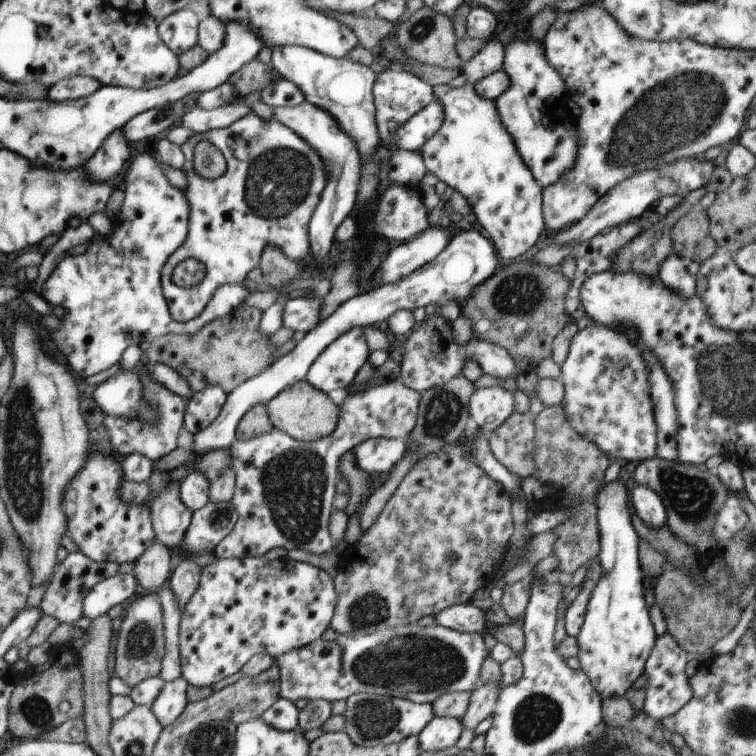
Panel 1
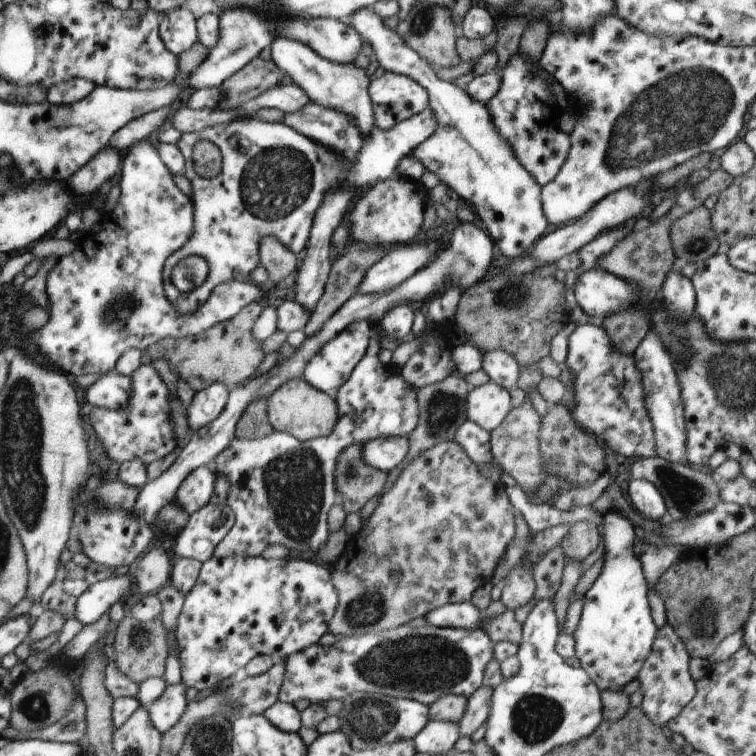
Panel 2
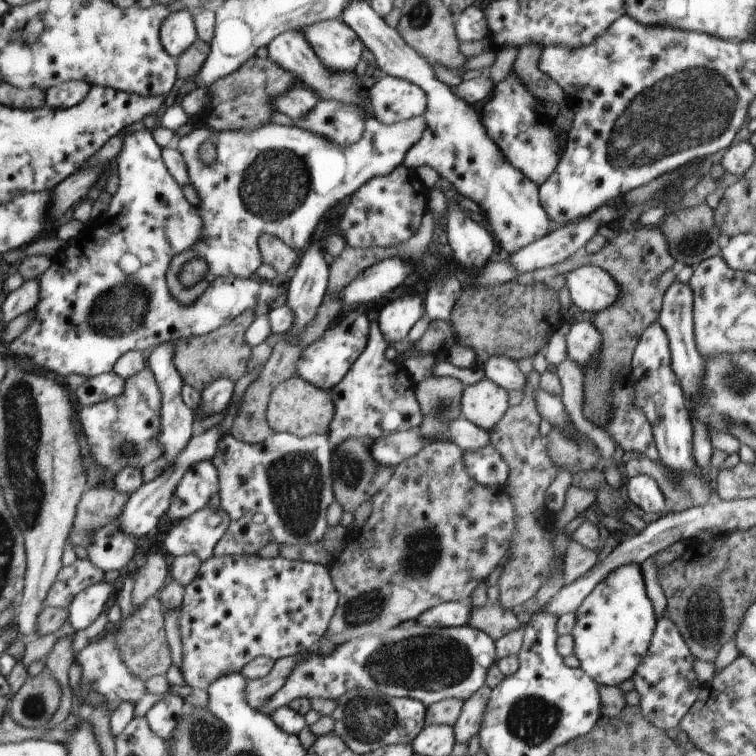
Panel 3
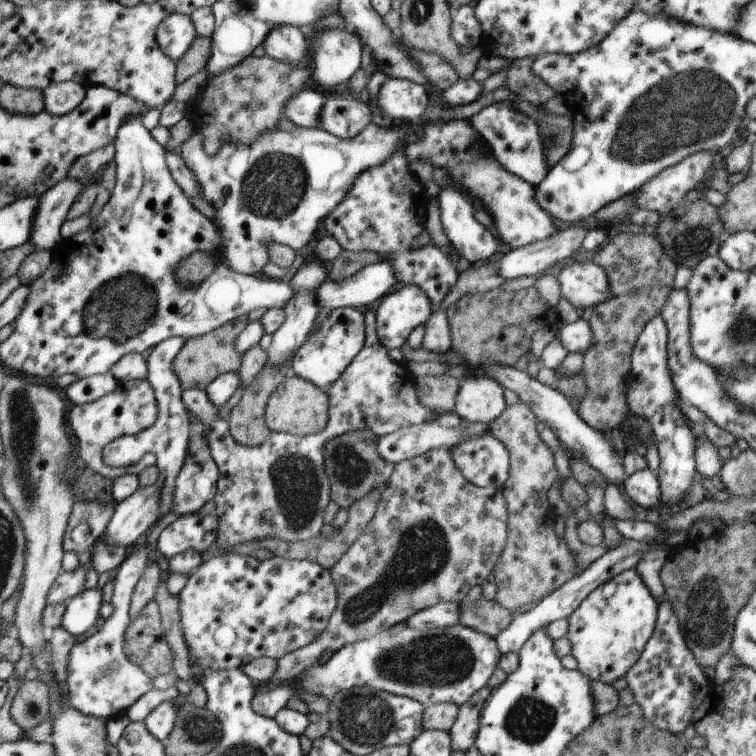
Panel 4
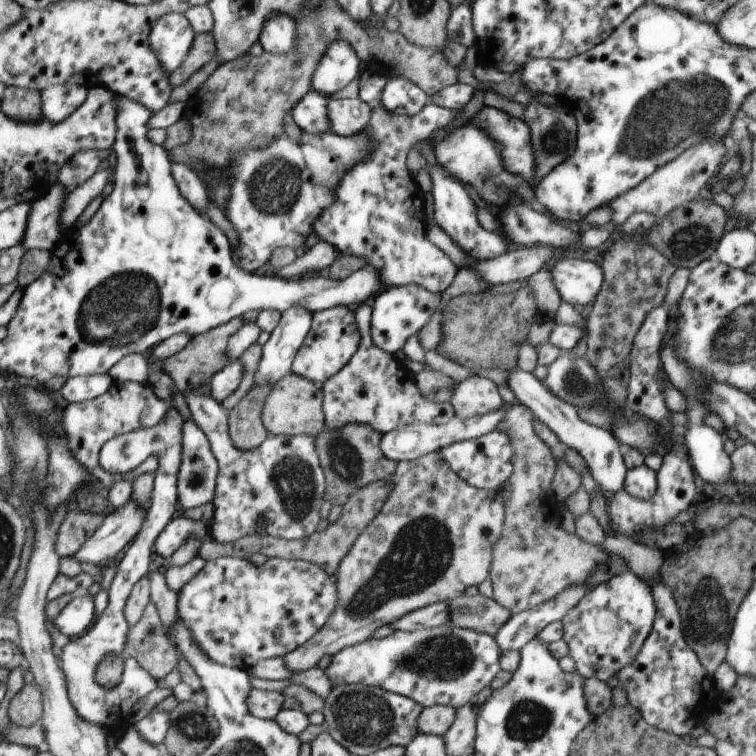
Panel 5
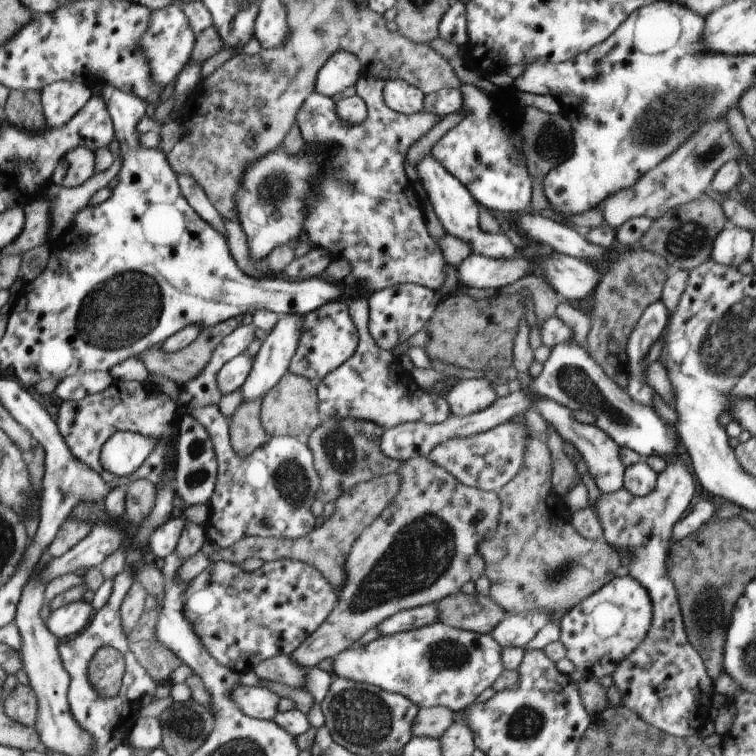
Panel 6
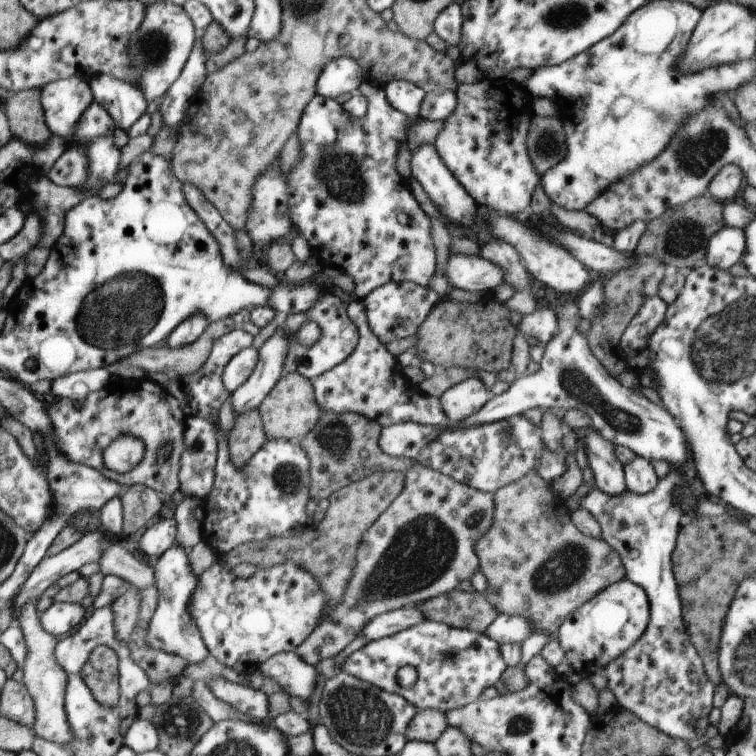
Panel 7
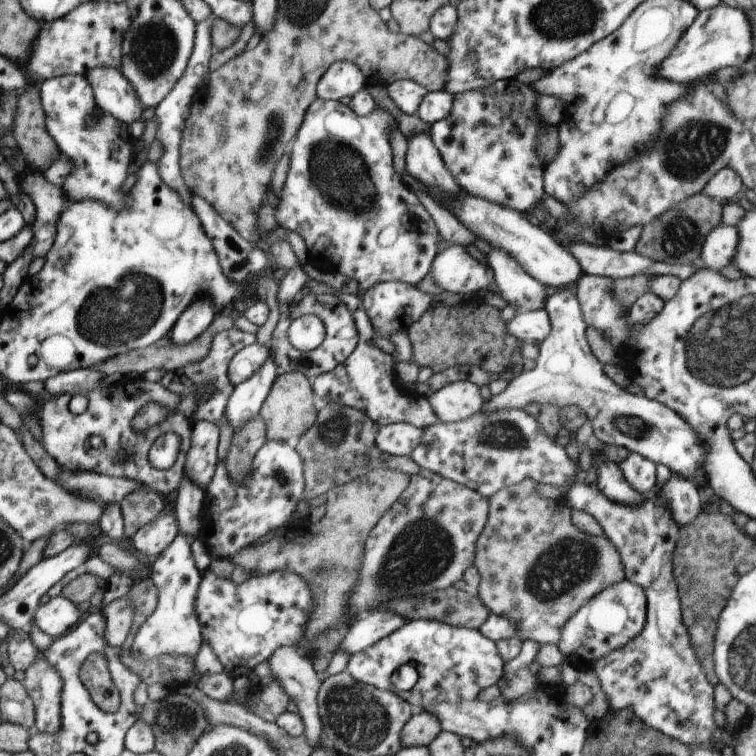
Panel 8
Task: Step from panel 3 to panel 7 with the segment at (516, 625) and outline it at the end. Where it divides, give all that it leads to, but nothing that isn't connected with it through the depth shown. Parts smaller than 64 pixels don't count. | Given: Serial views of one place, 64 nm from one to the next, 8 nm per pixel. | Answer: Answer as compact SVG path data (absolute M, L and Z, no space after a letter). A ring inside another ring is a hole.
M458 588L431 598L418 607L423 610L426 619L479 633L484 633L500 614L484 593L463 592Z

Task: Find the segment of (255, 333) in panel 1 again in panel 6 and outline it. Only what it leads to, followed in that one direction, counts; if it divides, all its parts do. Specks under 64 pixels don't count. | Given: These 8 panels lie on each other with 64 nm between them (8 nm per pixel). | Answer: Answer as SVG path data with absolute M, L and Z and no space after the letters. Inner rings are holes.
M231 318L223 323L200 330L198 338L195 338L188 346L182 347L182 350L166 353L160 349L150 348L138 356L146 365L150 373L155 372L160 376L172 379L178 386L186 385L192 379L195 379L210 362L216 347L222 342L222 339L239 327L238 320Z

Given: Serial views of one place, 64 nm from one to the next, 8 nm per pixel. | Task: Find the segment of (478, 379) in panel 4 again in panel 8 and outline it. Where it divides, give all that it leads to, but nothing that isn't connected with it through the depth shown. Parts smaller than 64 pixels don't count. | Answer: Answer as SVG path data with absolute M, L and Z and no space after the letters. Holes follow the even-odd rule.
M465 380L448 383L428 397L428 402L442 423L455 423L479 412L484 404L481 387Z

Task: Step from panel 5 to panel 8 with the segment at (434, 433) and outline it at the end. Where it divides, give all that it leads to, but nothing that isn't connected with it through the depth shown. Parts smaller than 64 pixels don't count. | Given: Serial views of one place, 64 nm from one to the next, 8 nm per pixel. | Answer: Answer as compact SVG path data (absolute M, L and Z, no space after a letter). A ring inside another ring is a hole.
M558 289L556 294L548 298L544 307L551 320L551 331L539 344L539 355L535 360L534 368L525 369L519 376L516 374L502 393L492 395L489 400L484 402L479 412L484 415L494 411L525 409L529 404L552 405L560 410L574 405L586 413L593 433L604 445L623 446L632 453L638 453L651 460L655 465L662 463L664 466L668 466L673 473L684 479L689 476L695 477L696 470L705 463L705 443L698 438L694 427L687 424L685 419L671 408L654 399L649 399L646 395L640 396L625 391L625 388L620 387L602 371L604 364L592 352L587 341L587 324L583 319L581 306L573 289ZM390 423L379 428L375 443L383 453L411 456L419 442L422 442L424 433L422 427L414 426L412 423Z

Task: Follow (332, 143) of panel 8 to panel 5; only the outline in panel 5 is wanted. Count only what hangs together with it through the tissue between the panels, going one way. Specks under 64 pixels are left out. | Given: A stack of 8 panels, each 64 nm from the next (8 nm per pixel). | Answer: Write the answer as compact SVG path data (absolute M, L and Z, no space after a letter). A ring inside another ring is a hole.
M365 72L362 74L362 88L360 98L366 101L371 108L371 119L365 128L369 134L369 141L375 146L371 156L354 165L339 182L335 189L335 203L322 211L316 219L313 230L320 240L334 245L338 252L367 258L367 265L372 265L381 276L384 289L400 285L415 284L424 287L432 294L442 294L454 280L458 266L438 247L436 247L426 234L426 214L424 211L424 195L406 167L406 157L418 140L428 139L434 131L446 127L460 114L458 109L447 109L432 102L414 116L400 116L388 112L381 105L381 92L388 77L380 72ZM316 90L308 91L291 110L294 122L307 133L325 133L331 131L327 114L326 96Z

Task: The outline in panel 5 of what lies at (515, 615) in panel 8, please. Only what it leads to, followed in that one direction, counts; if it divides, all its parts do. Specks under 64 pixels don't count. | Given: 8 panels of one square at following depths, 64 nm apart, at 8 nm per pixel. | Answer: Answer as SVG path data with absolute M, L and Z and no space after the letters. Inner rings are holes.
M514 400L496 428L509 435L513 446L513 471L498 491L503 500L505 517L501 537L493 546L489 576L493 584L493 599L512 614L534 608L557 597L557 594L567 586L581 585L598 565L605 565L610 556L601 549L601 546L591 545L563 529L560 507L551 489L557 462L550 447L536 434L534 421L533 412L525 404Z

